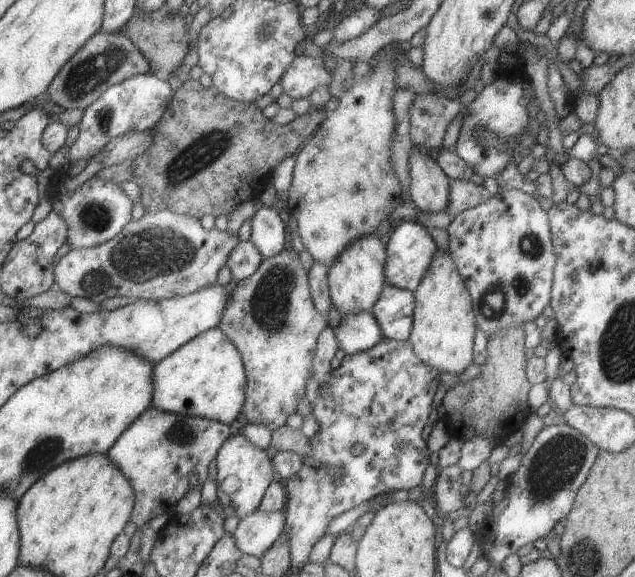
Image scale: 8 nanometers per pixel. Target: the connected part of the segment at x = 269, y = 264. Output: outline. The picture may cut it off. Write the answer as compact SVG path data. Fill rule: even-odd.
M283 248L277 255L263 258L257 269L246 278L236 282L232 294L227 298L221 317L216 325L235 346L245 368L246 388L241 413L247 422L263 424L273 431L285 425L285 419L295 413L297 402L304 396L305 381L312 373L313 352L319 332L328 325L313 305L308 271L303 268L298 253Z

